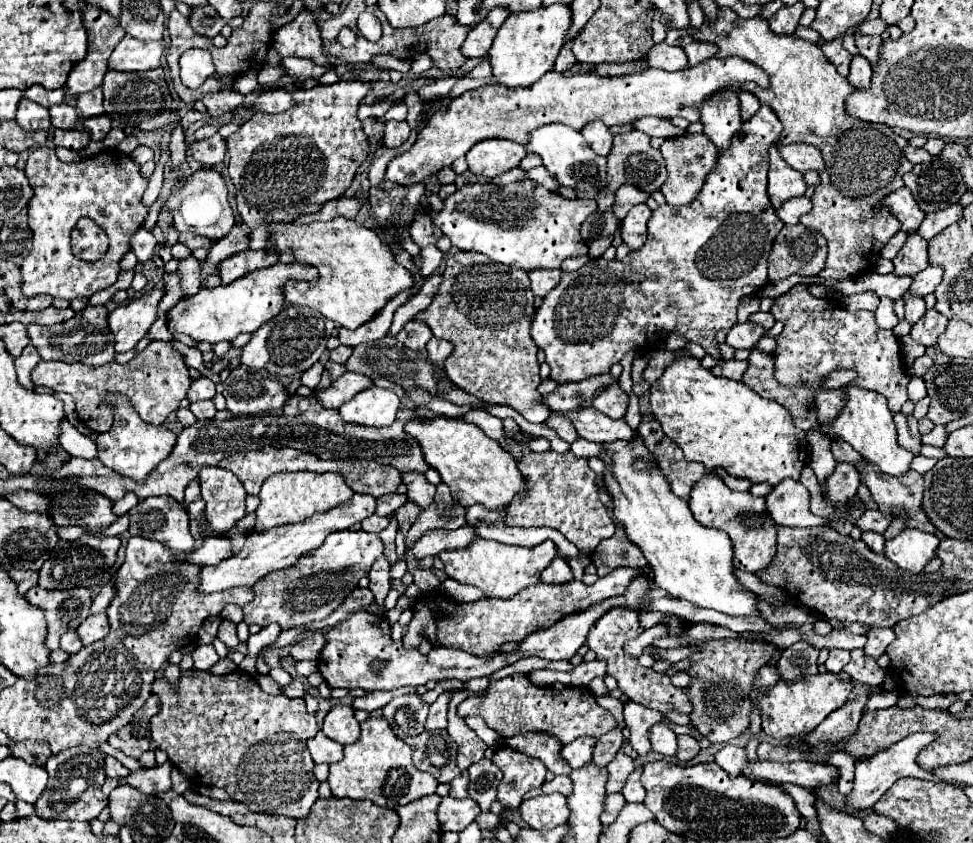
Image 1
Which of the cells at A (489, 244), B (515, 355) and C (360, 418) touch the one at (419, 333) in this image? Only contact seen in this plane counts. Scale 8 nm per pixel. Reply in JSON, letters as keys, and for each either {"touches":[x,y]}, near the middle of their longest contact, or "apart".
{"A":"apart","B":{"touches":[424,324]},"C":"apart"}

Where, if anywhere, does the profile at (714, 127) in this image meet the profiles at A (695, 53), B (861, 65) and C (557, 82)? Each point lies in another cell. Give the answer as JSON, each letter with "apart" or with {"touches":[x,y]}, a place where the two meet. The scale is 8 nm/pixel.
{"A":"apart","B":"apart","C":{"touches":[711,96]}}

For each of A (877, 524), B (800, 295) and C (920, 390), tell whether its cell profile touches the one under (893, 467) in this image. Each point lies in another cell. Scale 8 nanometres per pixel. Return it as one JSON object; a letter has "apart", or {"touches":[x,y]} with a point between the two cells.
{"A":"apart","B":{"touches":[875,392]},"C":"apart"}

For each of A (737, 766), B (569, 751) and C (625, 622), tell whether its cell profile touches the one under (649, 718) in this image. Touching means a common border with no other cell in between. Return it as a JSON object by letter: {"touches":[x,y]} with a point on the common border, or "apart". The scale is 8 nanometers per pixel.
{"A":"apart","B":"apart","C":{"touches":[647,706]}}

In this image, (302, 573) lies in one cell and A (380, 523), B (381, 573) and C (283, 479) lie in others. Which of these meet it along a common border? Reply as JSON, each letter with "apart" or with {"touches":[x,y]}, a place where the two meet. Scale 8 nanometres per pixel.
{"A":{"touches":[370,531]},"B":{"touches":[373,564]},"C":"apart"}

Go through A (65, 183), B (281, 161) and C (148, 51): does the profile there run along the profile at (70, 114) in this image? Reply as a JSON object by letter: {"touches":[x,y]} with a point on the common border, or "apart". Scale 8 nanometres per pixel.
{"A":"apart","B":"apart","C":"apart"}

